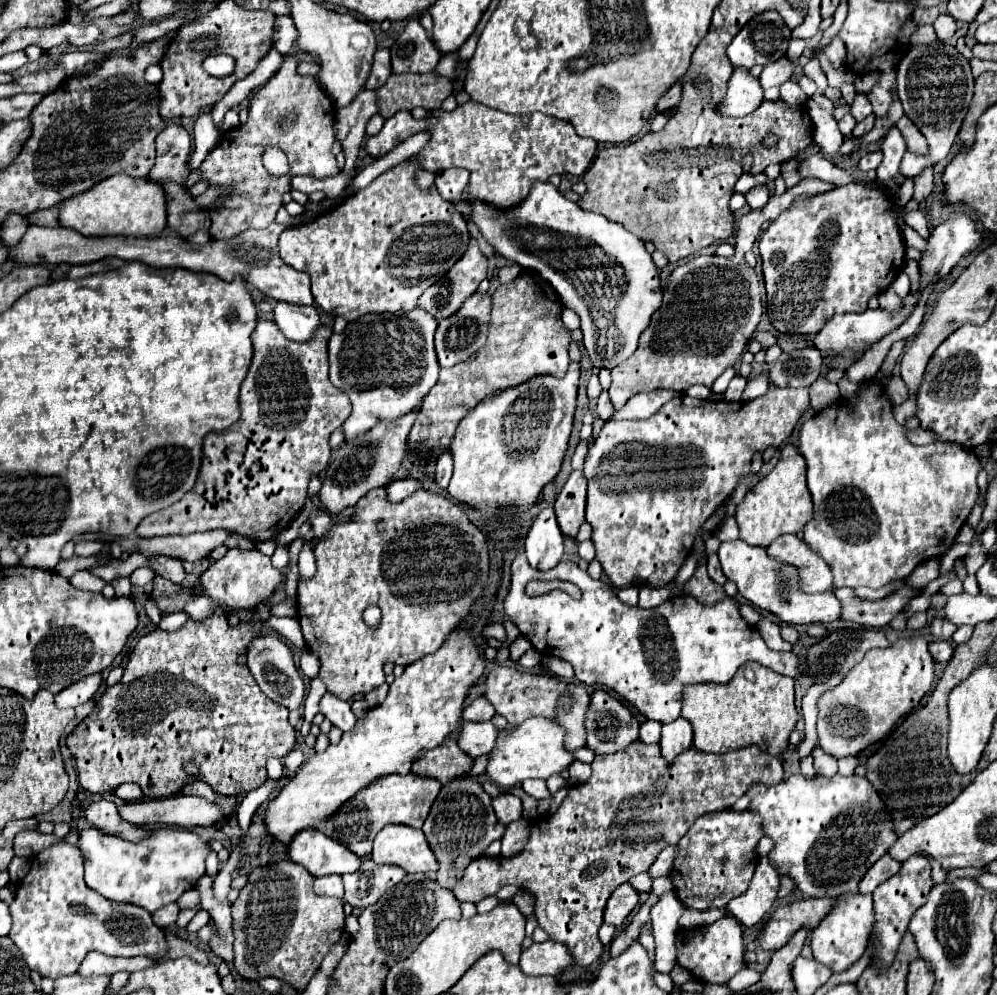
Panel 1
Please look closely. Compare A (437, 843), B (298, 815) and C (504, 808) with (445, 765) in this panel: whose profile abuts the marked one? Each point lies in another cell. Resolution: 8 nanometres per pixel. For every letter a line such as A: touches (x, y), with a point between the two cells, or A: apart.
A: touches (454, 778)
B: touches (425, 751)
C: apart

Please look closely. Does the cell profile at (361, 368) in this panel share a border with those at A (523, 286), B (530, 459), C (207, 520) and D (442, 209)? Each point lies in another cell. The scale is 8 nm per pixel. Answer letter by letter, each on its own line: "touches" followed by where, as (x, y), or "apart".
A: touches (434, 384)
B: apart
C: touches (334, 384)
D: touches (382, 312)

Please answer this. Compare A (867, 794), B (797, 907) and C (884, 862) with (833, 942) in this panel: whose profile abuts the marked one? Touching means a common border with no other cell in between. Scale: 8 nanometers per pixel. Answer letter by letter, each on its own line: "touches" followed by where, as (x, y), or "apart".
A: touches (845, 893)
B: touches (824, 916)
C: touches (864, 894)

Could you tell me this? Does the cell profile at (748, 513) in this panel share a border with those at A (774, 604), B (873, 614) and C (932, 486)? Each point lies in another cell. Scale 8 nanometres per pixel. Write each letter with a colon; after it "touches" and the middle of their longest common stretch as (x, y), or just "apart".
A: touches (751, 544)
B: apart
C: touches (805, 464)

